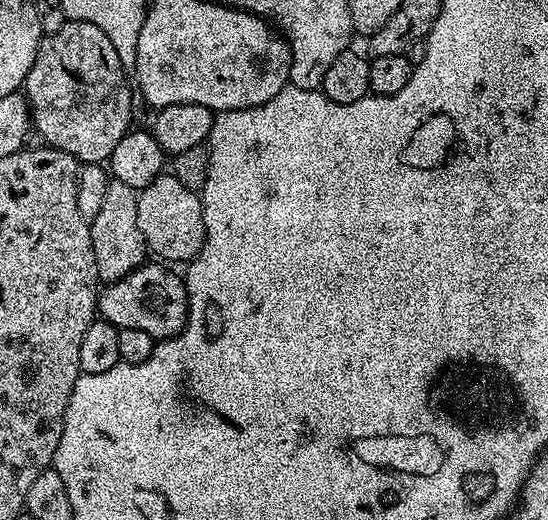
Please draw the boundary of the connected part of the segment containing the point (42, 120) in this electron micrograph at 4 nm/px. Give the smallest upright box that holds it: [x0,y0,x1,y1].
[22,20,134,164]

